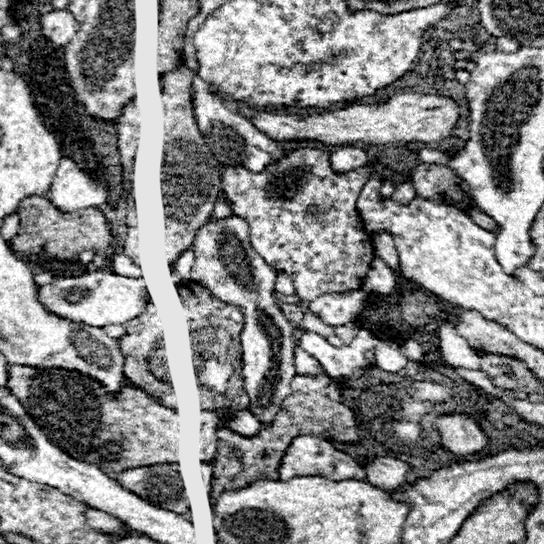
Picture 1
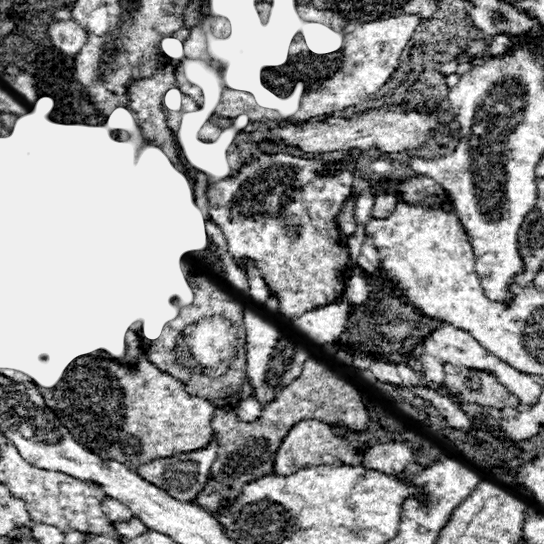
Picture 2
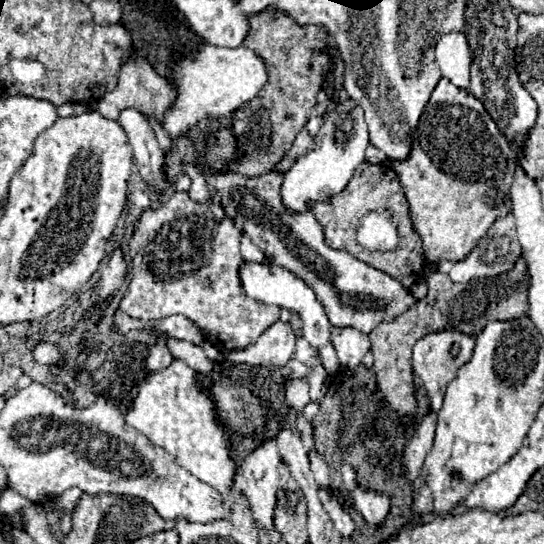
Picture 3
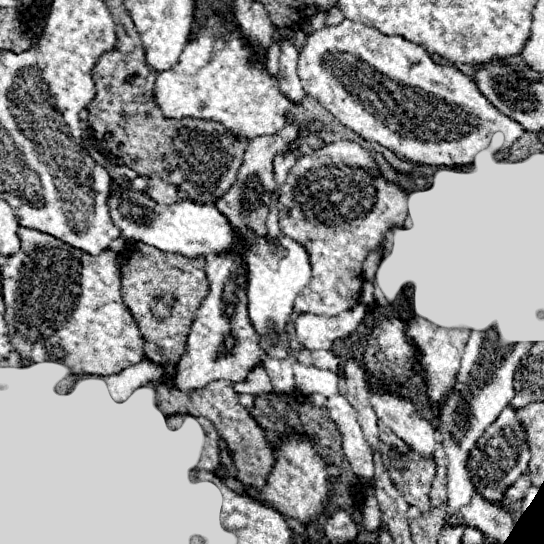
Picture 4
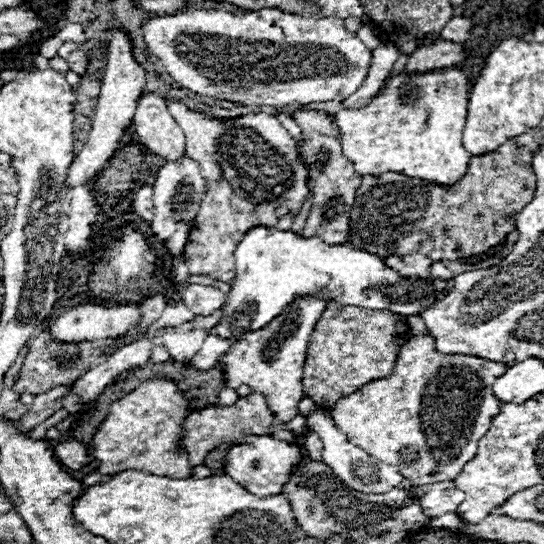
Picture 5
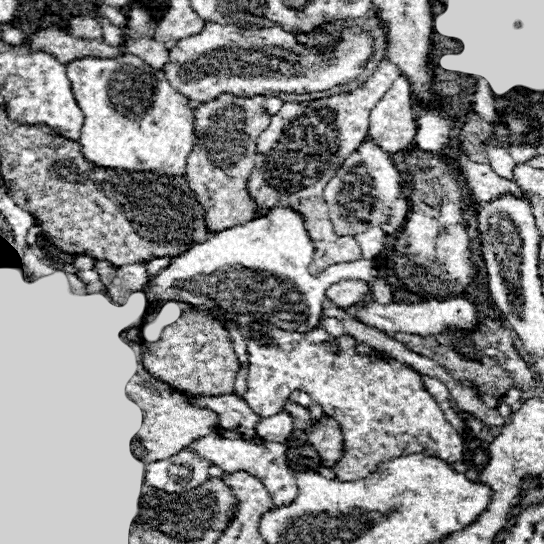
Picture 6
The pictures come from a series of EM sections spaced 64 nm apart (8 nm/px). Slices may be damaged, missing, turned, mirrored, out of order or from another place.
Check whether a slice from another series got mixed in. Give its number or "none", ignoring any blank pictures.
none

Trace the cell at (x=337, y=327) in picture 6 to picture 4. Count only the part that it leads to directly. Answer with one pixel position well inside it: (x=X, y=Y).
(x=311, y=381)

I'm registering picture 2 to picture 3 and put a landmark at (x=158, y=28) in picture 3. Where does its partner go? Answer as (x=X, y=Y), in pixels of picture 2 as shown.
(x=71, y=95)

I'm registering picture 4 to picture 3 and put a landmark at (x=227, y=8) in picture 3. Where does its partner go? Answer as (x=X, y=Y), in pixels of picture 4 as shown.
(x=143, y=38)

